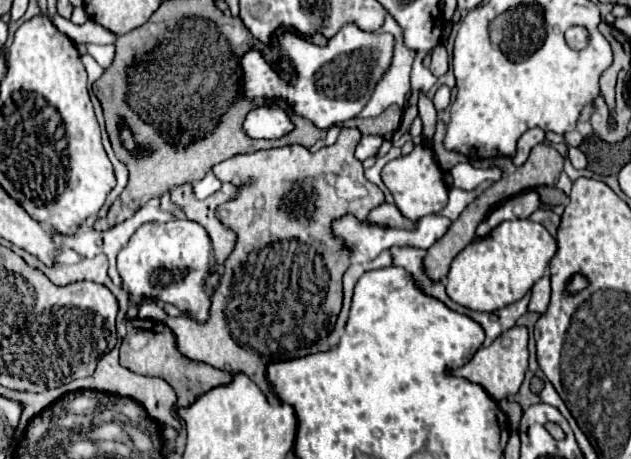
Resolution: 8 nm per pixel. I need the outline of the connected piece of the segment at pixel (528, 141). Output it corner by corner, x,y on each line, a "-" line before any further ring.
529,128
529,130
525,130
523,136
517,142
517,152
513,156
513,164
521,166
527,160
531,148
537,146
537,144
541,144
543,140
545,140
545,132
541,128

